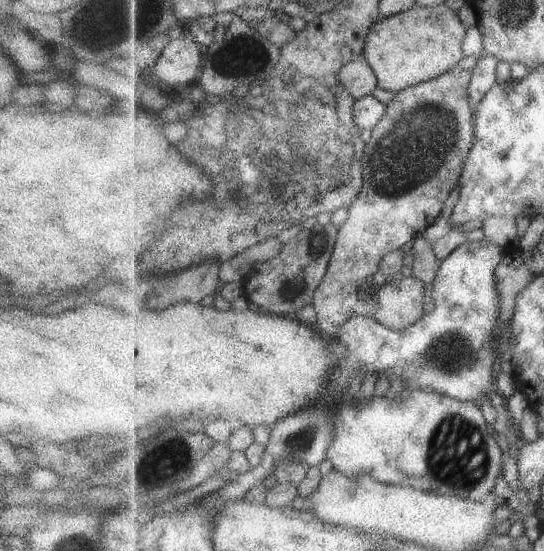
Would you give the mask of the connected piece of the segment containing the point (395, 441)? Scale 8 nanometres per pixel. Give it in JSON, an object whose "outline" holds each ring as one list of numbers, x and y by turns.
{"outline":[[405,388,394,397,387,393,361,400,361,404,341,402,335,414,335,440,329,447,327,459,335,469,350,477,369,474,385,484,413,484,413,488,425,492,451,494,482,503,493,494,503,474,505,449,504,440,491,432,485,412,476,402,427,389]]}

